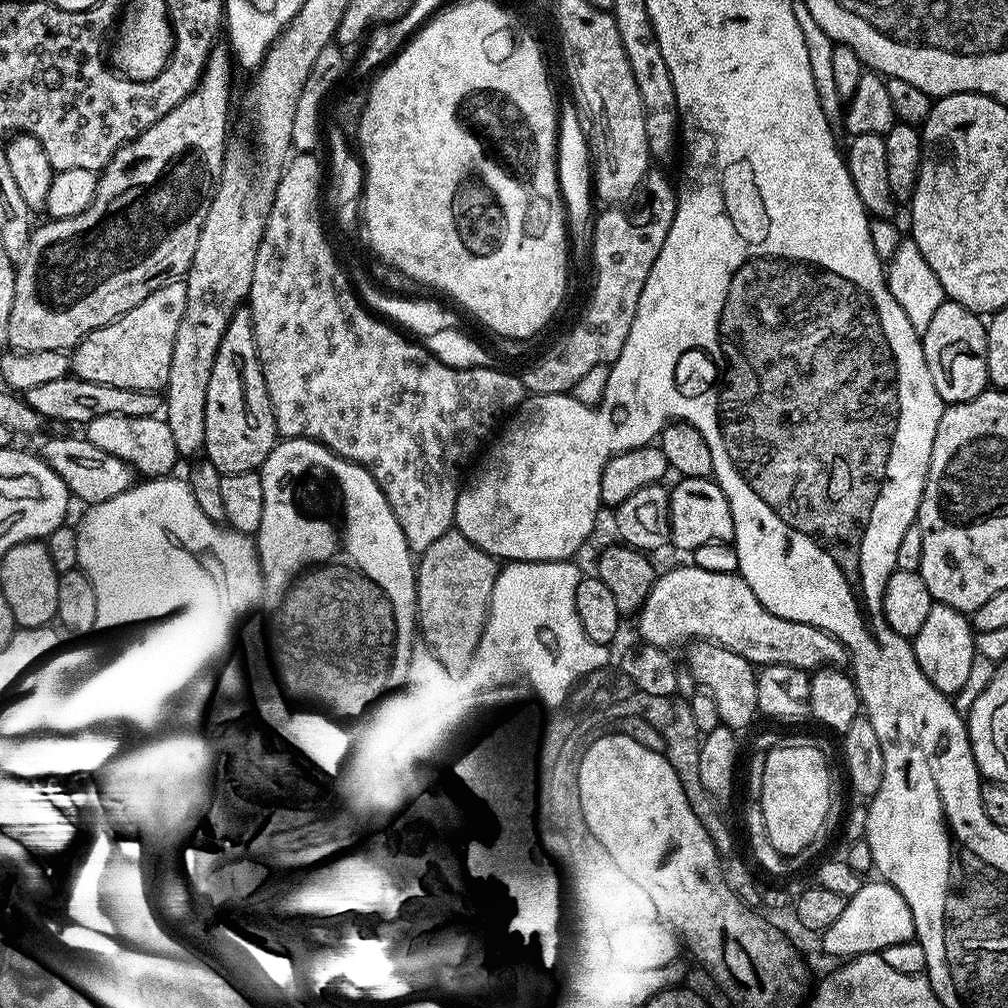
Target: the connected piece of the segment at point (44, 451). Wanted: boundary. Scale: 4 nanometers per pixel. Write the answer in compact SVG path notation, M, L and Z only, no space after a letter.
M83 435L80 436L52 436L45 442L41 448L38 448L38 454L46 461L50 467L62 478L62 482L66 482L69 493L73 497L76 496L80 500L85 500L85 505L91 506L100 504L103 500L122 494L133 484L137 483L138 472L131 464L106 450L100 450L98 446L94 446L94 442L90 442Z

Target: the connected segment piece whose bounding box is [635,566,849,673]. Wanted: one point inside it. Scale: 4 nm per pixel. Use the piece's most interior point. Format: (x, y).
(690, 604)

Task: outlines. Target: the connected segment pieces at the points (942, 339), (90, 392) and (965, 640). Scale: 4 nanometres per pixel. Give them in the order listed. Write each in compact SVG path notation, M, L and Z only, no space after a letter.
M945 299L942 306L926 326L922 334L926 370L934 382L934 390L944 400L945 405L961 404L978 398L989 387L986 350L988 349L988 330L979 315L958 302Z
M74 374L54 378L54 382L41 382L29 388L26 399L40 417L50 420L62 420L70 424L87 426L94 418L102 414L122 414L123 416L154 416L161 411L162 400L155 391L136 390L122 386L110 386L102 382L90 382Z
M933 603L930 614L926 614L926 622L916 636L911 637L912 649L918 658L918 666L922 666L922 674L930 678L942 695L952 698L970 674L970 666L976 661L976 638L969 617L965 613L954 610L945 604Z

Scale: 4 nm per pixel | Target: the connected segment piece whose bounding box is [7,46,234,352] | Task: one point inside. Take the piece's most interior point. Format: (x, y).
(77, 274)

